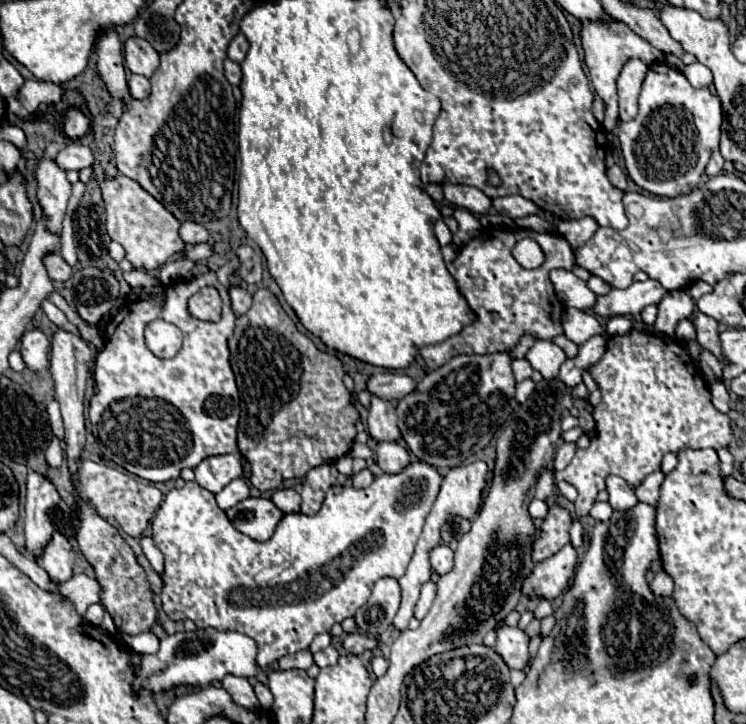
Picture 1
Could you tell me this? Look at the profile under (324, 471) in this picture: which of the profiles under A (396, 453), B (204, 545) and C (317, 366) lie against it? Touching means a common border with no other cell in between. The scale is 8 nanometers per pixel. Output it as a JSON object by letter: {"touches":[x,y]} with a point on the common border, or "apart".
{"A":"apart","B":{"touches":[322,503]},"C":{"touches":[316,466]}}

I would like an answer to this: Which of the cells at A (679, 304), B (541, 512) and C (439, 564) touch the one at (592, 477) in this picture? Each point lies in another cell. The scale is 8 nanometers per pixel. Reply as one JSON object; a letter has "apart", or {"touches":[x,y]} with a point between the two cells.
{"A":{"touches":[662,336]},"B":"apart","C":"apart"}

